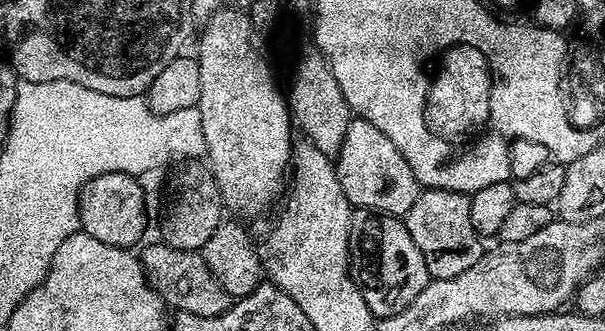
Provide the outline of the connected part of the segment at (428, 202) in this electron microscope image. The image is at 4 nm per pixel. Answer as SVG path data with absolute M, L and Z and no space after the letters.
M423 189L417 203L409 207L405 224L417 251L425 255L425 267L436 281L453 279L461 271L469 271L485 252L484 242L473 227L473 218L469 216L470 196L457 191L444 189Z

